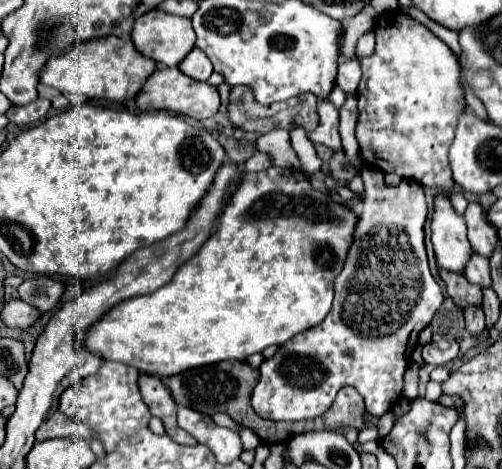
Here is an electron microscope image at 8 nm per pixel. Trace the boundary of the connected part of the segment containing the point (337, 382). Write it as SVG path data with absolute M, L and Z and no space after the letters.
M369 165L361 169L361 177L365 183L365 201L357 225L357 241L349 249L349 259L337 277L333 309L323 323L305 331L305 335L297 335L297 339L289 339L289 343L281 345L271 359L261 363L261 377L253 389L251 405L263 419L299 421L319 417L331 407L337 391L345 385L351 385L361 393L371 415L385 415L403 393L403 375L421 327L425 329L431 323L443 303L441 287L433 279L427 263L425 221L429 217L429 207L425 203L423 187L411 179L403 179L397 187L387 187L383 183L383 171Z

